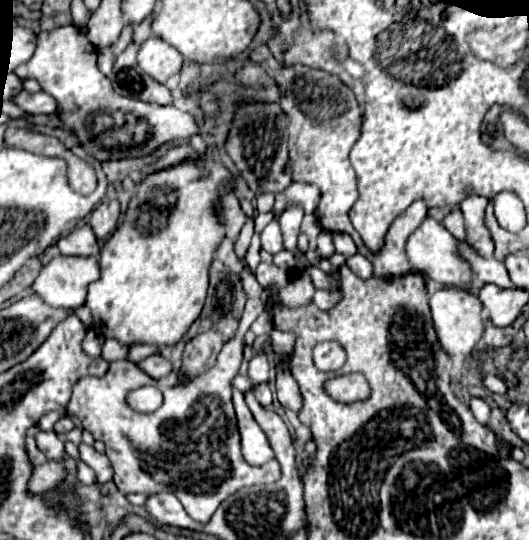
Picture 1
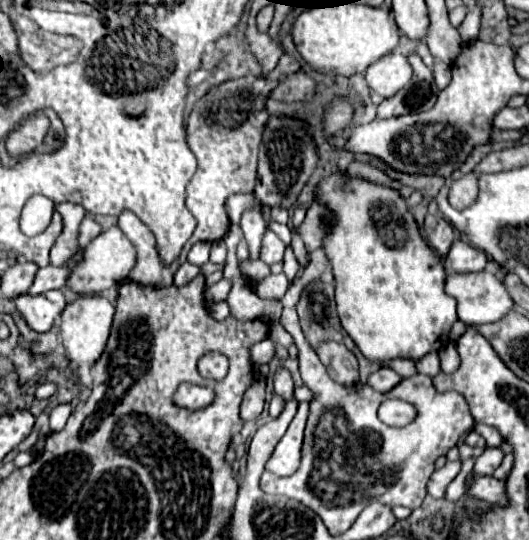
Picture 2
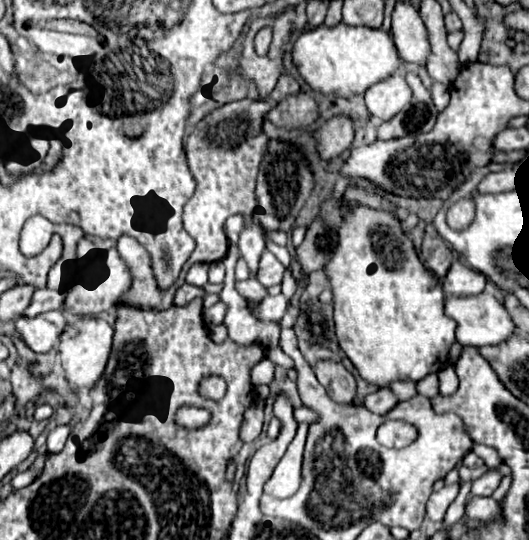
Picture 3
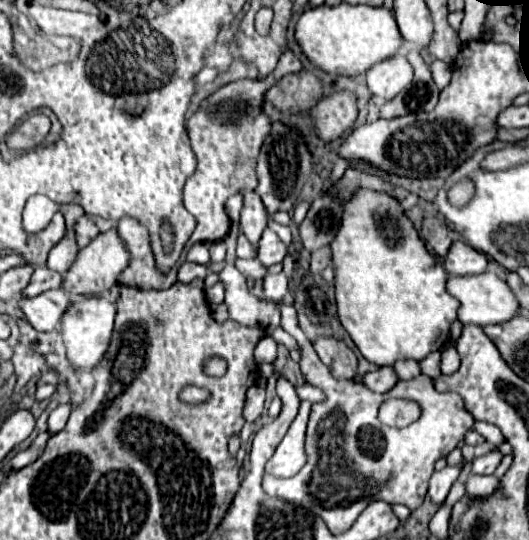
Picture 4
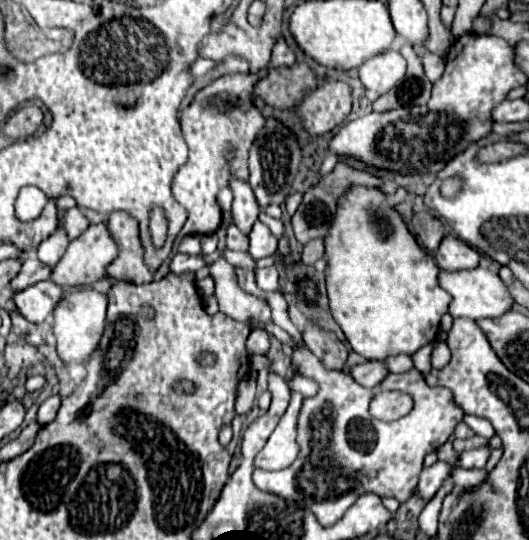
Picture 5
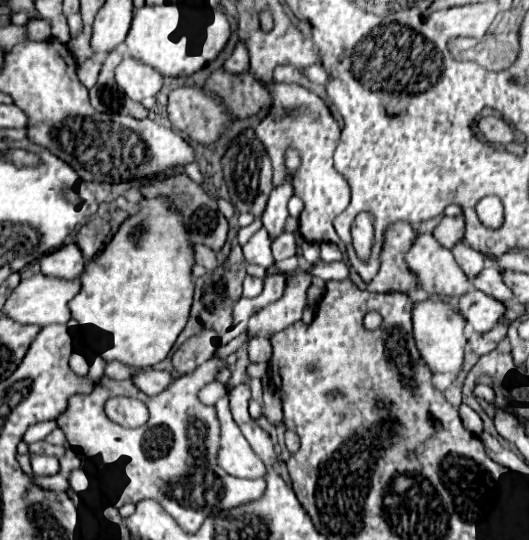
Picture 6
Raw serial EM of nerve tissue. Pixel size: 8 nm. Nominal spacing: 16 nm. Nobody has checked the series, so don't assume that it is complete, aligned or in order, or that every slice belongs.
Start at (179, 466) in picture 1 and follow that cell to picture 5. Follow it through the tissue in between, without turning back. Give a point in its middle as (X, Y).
(337, 435)

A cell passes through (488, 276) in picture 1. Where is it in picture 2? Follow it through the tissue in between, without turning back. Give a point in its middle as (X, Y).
(48, 278)

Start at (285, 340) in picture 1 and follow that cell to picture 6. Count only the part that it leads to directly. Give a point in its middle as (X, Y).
(258, 347)

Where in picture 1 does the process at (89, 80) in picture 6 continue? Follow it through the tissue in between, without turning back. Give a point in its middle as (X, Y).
(105, 60)

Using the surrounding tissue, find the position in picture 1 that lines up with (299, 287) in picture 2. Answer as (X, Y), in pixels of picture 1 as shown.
(244, 276)

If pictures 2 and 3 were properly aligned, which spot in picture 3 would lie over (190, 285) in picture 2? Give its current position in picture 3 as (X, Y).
(189, 306)

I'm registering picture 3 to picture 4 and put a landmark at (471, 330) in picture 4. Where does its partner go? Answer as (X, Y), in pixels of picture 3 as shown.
(469, 352)

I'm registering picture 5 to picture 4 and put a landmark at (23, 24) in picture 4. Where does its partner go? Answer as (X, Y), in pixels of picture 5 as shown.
(16, 15)

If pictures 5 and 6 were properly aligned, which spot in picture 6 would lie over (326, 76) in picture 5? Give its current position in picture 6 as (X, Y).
(195, 83)

